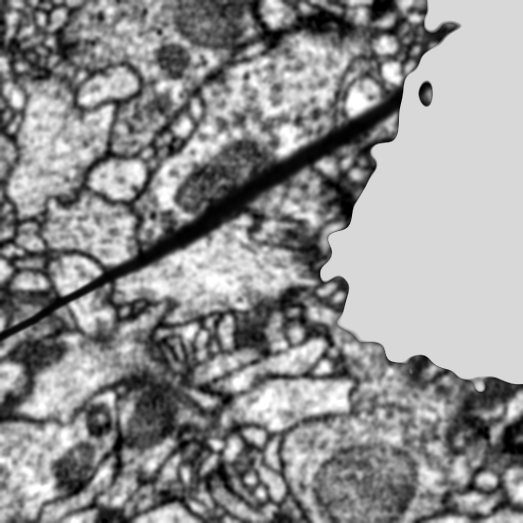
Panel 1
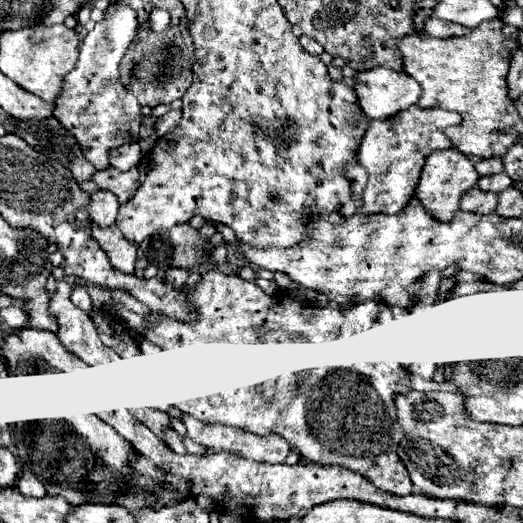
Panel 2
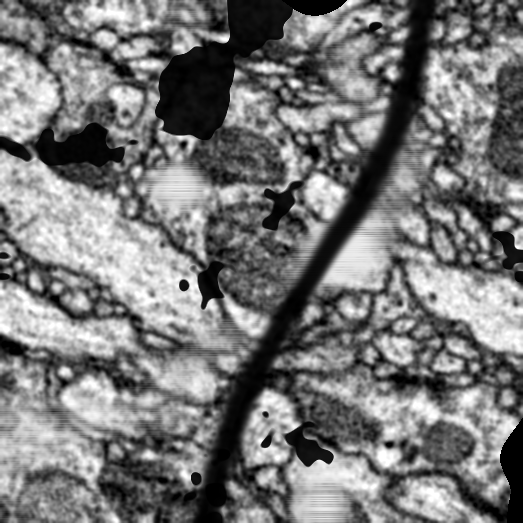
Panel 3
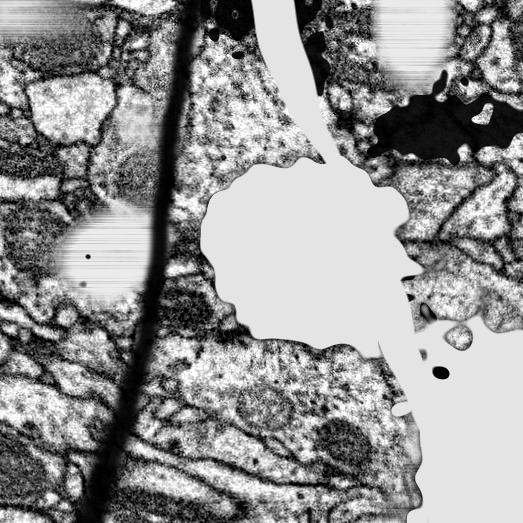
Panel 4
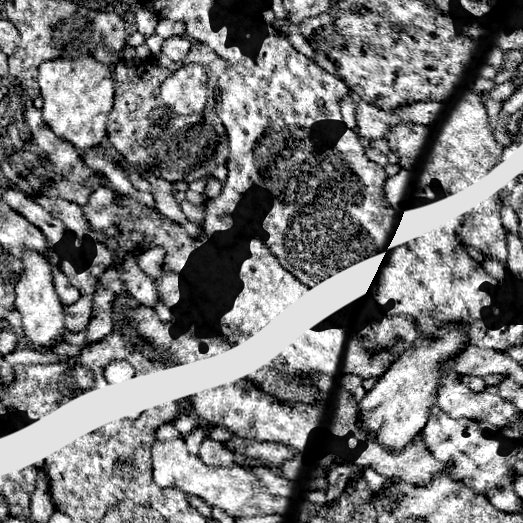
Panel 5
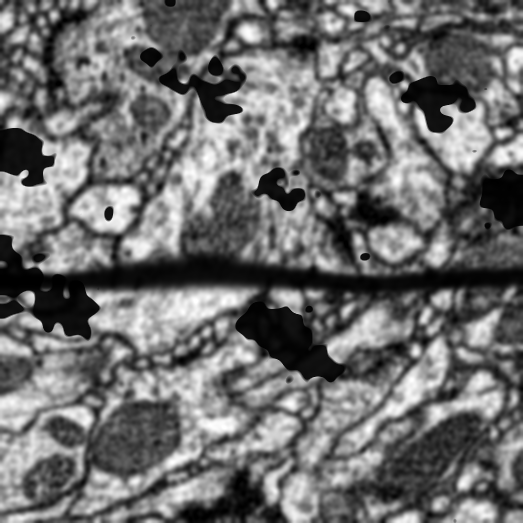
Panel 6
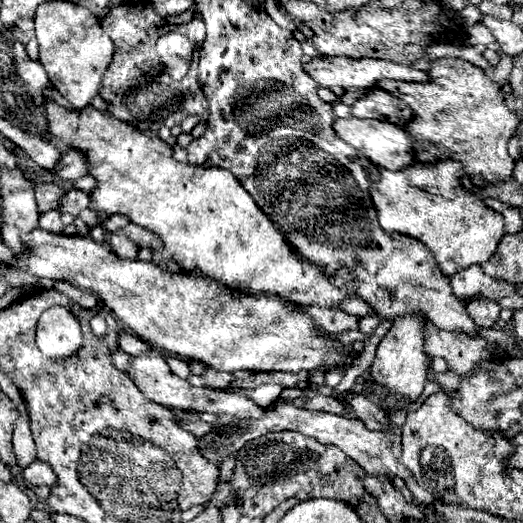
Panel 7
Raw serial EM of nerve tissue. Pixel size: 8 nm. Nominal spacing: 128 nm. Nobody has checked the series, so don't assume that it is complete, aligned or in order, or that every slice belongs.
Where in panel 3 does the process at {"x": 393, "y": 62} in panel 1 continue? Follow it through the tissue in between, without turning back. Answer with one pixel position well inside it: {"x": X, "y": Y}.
{"x": 136, "y": 48}

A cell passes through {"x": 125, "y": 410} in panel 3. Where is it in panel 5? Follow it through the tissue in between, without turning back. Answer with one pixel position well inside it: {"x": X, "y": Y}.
{"x": 232, "y": 490}

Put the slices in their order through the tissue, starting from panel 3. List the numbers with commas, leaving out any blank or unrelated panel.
3, 7, 5, 1, 6, 2, 4

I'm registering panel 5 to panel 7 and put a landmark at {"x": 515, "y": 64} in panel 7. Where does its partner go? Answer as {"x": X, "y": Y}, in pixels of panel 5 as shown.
{"x": 492, "y": 87}

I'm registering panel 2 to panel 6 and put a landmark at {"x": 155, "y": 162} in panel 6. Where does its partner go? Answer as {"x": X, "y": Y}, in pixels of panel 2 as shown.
{"x": 334, "y": 58}

